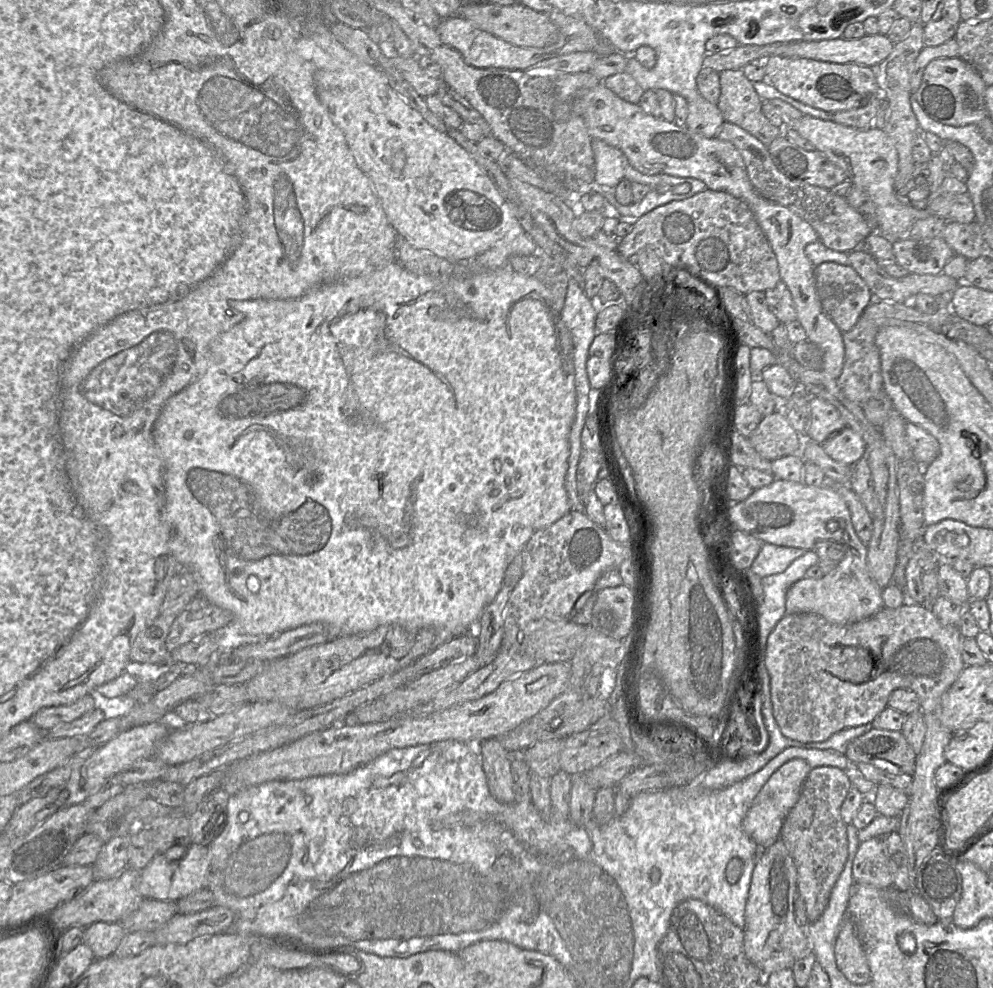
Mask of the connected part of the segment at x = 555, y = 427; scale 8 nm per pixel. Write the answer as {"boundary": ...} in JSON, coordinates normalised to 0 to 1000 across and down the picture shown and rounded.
{"boundary":[[[398,264],[398,265],[396,265],[396,266],[393,266],[393,267],[391,267],[391,268],[388,268],[388,269],[386,269],[386,270],[383,270],[383,271],[380,271],[380,272],[377,272],[377,273],[374,273],[374,274],[371,274],[371,275],[369,275],[369,276],[366,276],[366,277],[363,277],[363,278],[360,278],[360,279],[351,279],[351,280],[346,280],[346,281],[342,281],[342,282],[341,282],[341,283],[338,283],[338,284],[336,284],[336,285],[333,285],[333,286],[329,286],[329,287],[324,287],[324,288],[321,288],[321,289],[318,289],[318,290],[316,290],[316,291],[314,291],[314,293],[312,293],[312,294],[311,294],[311,295],[309,295],[309,296],[308,296],[308,297],[306,297],[306,298],[305,298],[305,299],[303,299],[303,300],[301,300],[301,301],[299,301],[299,302],[295,302],[295,303],[288,303],[288,304],[269,304],[269,303],[249,303],[249,304],[245,304],[245,305],[241,305],[241,307],[240,307],[240,308],[241,308],[241,309],[239,309],[239,313],[240,313],[240,314],[241,314],[241,315],[242,315],[242,316],[243,316],[243,317],[244,317],[244,318],[245,318],[245,319],[246,319],[246,322],[245,322],[245,323],[244,323],[244,325],[243,325],[243,326],[241,326],[241,327],[240,327],[240,328],[238,328],[238,329],[237,329],[237,330],[235,330],[235,331],[234,331],[234,332],[233,332],[233,333],[232,333],[232,334],[230,334],[230,335],[228,335],[228,336],[226,336],[226,337],[224,337],[224,338],[222,338],[222,339],[221,339],[221,340],[220,340],[220,341],[218,341],[218,342],[217,342],[217,343],[216,343],[216,344],[215,344],[215,345],[213,345],[213,347],[212,347],[212,351],[211,351],[211,354],[212,354],[212,360],[213,360],[213,367],[212,367],[212,369],[211,369],[211,370],[210,370],[210,372],[209,372],[209,373],[208,373],[208,376],[207,376],[207,377],[206,377],[206,378],[205,378],[205,379],[204,379],[204,380],[203,380],[203,381],[202,381],[202,382],[200,382],[200,383],[199,383],[199,384],[198,384],[198,385],[196,385],[196,386],[195,386],[195,387],[193,387],[193,388],[192,388],[192,389],[190,389],[190,390],[189,390],[189,391],[188,391],[188,392],[186,392],[186,393],[185,393],[185,394],[184,394],[184,395],[182,395],[182,396],[181,396],[181,397],[179,397],[179,398],[177,398],[177,399],[176,399],[176,400],[174,400],[174,401],[173,401],[173,402],[171,402],[171,403],[170,403],[170,404],[169,404],[169,405],[168,405],[168,407],[167,407],[167,408],[166,408],[166,410],[165,410],[165,412],[164,412],[164,414],[163,414],[163,416],[162,416],[162,418],[161,418],[161,420],[160,420],[160,421],[159,421],[159,423],[158,423],[158,425],[157,425],[157,427],[156,427],[156,429],[155,429],[155,432],[154,432],[154,443],[155,443],[155,447],[156,447],[156,450],[157,450],[157,452],[158,452],[158,454],[159,454],[159,457],[160,457],[160,460],[161,460],[161,462],[162,462],[162,464],[163,464],[163,466],[164,466],[164,471],[165,471],[165,492],[166,492],[166,501],[165,501],[165,512],[164,512],[164,524],[165,524],[165,527],[166,527],[166,529],[167,529],[167,530],[168,530],[168,532],[169,532],[169,537],[170,537],[170,541],[171,541],[171,549],[170,549],[170,555],[171,555],[171,558],[172,558],[172,560],[173,560],[173,562],[174,562],[174,563],[175,563],[175,564],[176,564],[176,566],[177,566],[177,567],[178,567],[178,568],[179,568],[179,570],[181,570],[181,571],[182,571],[182,572],[183,572],[183,573],[185,573],[185,574],[186,574],[186,575],[188,575],[188,576],[189,576],[189,577],[190,577],[190,578],[192,578],[192,579],[193,579],[193,581],[194,581],[194,582],[195,582],[195,584],[196,584],[196,586],[197,586],[197,588],[198,588],[198,590],[199,590],[199,592],[200,592],[200,599],[199,599],[199,601],[198,601],[198,602],[201,602],[201,603],[203,603],[203,604],[205,604],[205,605],[207,605],[207,606],[208,606],[208,607],[209,607],[209,608],[210,608],[210,609],[212,609],[212,610],[213,610],[213,611],[216,611],[216,612],[218,612],[218,613],[220,613],[220,614],[222,614],[222,615],[224,615],[224,616],[227,616],[227,617],[230,617],[230,618],[232,618],[232,619],[233,619],[233,620],[234,620],[234,621],[235,621],[235,624],[236,624],[236,626],[235,626],[235,628],[234,628],[234,629],[233,629],[233,630],[232,630],[232,631],[236,631],[236,632],[237,632],[237,633],[238,633],[238,634],[239,634],[239,635],[240,635],[240,636],[241,636],[241,637],[242,637],[242,638],[244,638],[244,639],[245,639],[245,640],[247,640],[247,641],[248,641],[248,642],[251,642],[251,643],[256,643],[256,644],[265,644],[265,645],[274,645],[274,644],[278,644],[278,643],[280,643],[280,642],[282,642],[282,641],[284,641],[284,640],[286,640],[286,639],[288,639],[288,638],[292,638],[292,637],[295,637],[295,636],[298,636],[298,635],[301,635],[301,634],[304,634],[304,633],[308,633],[308,632],[313,632],[313,631],[322,631],[322,632],[324,632],[324,633],[325,633],[325,634],[326,634],[326,635],[327,635],[327,638],[328,638],[328,640],[329,640],[329,643],[330,643],[330,645],[331,645],[331,647],[338,647],[338,646],[341,646],[341,645],[346,645],[346,644],[353,644],[353,643],[364,643],[364,642],[370,642],[370,641],[373,641],[373,640],[375,640],[375,639],[377,639],[377,638],[379,638],[379,637],[380,637],[380,636],[382,636],[382,635],[384,635],[384,634],[387,634],[387,633],[401,633],[401,634],[404,634],[404,635],[405,635],[405,636],[407,636],[407,637],[408,637],[408,638],[410,638],[410,639],[415,639],[415,640],[416,640],[416,639],[421,639],[421,638],[425,638],[425,637],[429,637],[429,636],[434,636],[434,637],[437,637],[437,638],[439,638],[439,639],[441,639],[441,640],[442,640],[442,641],[444,641],[444,642],[445,642],[445,644],[446,644],[446,645],[450,645],[450,646],[451,646],[451,647],[454,647],[454,646],[458,646],[458,645],[461,645],[461,644],[464,644],[464,643],[467,643],[467,642],[469,642],[469,641],[471,641],[471,640],[472,640],[472,638],[474,638],[474,637],[476,637],[476,638],[479,638],[479,633],[480,633],[480,631],[481,631],[481,629],[482,629],[482,627],[483,627],[483,623],[484,623],[484,621],[485,621],[485,619],[486,619],[486,617],[487,617],[487,616],[488,616],[488,615],[489,615],[489,613],[491,613],[491,612],[492,612],[492,611],[493,611],[493,610],[494,610],[494,609],[495,609],[495,608],[496,608],[496,607],[497,607],[497,606],[498,606],[498,604],[499,604],[499,602],[501,602],[501,601],[502,601],[502,599],[503,599],[503,597],[504,597],[504,595],[505,595],[505,593],[506,593],[506,589],[507,589],[507,585],[508,585],[508,581],[509,581],[509,577],[510,577],[510,575],[511,575],[511,573],[512,573],[512,572],[513,572],[513,570],[514,570],[514,569],[515,569],[515,568],[516,568],[516,567],[517,567],[517,566],[518,566],[518,565],[519,565],[519,564],[520,564],[520,563],[521,563],[521,562],[522,562],[522,561],[524,561],[524,560],[526,560],[526,559],[527,559],[527,557],[528,557],[528,555],[529,555],[529,553],[530,553],[530,551],[531,551],[531,550],[532,550],[532,548],[533,548],[533,547],[534,547],[534,545],[535,545],[535,544],[536,544],[536,541],[537,541],[537,540],[538,540],[538,539],[539,539],[539,538],[540,538],[540,537],[542,537],[542,536],[544,536],[544,535],[546,535],[546,534],[549,534],[549,533],[551,533],[551,532],[554,532],[554,531],[555,531],[555,530],[557,530],[557,529],[558,529],[558,528],[560,528],[560,527],[561,527],[561,526],[563,526],[563,525],[564,525],[564,524],[566,524],[566,523],[567,523],[567,522],[568,522],[568,521],[570,521],[570,520],[571,520],[571,519],[573,519],[573,518],[574,518],[574,517],[575,517],[575,513],[574,513],[574,510],[573,510],[573,507],[572,507],[572,502],[571,502],[571,498],[570,498],[570,496],[569,496],[569,492],[568,492],[568,489],[569,489],[569,482],[570,482],[570,478],[571,478],[571,474],[572,474],[572,463],[573,463],[573,445],[572,445],[572,443],[573,443],[573,437],[574,437],[574,433],[575,433],[575,430],[576,430],[576,428],[577,428],[577,425],[578,425],[578,422],[579,422],[579,411],[580,411],[580,397],[579,397],[579,374],[578,374],[578,367],[577,367],[577,353],[578,353],[578,351],[577,351],[577,345],[576,345],[576,341],[575,341],[575,338],[574,338],[574,336],[573,336],[573,334],[572,334],[572,333],[571,333],[571,332],[570,332],[570,330],[569,330],[569,329],[568,329],[568,327],[567,327],[567,326],[566,326],[566,324],[565,324],[565,322],[564,322],[564,319],[559,319],[559,318],[558,318],[558,317],[557,317],[557,316],[556,316],[556,315],[555,315],[555,313],[554,313],[554,312],[553,312],[553,310],[552,310],[552,309],[551,309],[551,294],[550,294],[550,291],[549,291],[549,290],[548,290],[548,288],[547,288],[547,287],[546,287],[546,286],[545,286],[545,285],[544,285],[544,284],[542,284],[542,283],[541,283],[541,281],[540,281],[540,280],[539,280],[539,279],[530,279],[530,278],[526,278],[526,277],[523,277],[523,276],[521,276],[521,275],[519,275],[519,274],[518,274],[518,273],[517,273],[517,272],[516,272],[516,271],[515,271],[515,270],[514,270],[514,268],[513,268],[513,267],[512,267],[512,266],[511,266],[511,267],[510,267],[510,268],[508,268],[508,269],[506,269],[506,270],[504,270],[504,271],[501,271],[501,272],[488,272],[488,273],[481,273],[481,274],[478,274],[478,275],[477,275],[477,276],[473,276],[473,277],[457,277],[457,278],[455,278],[455,279],[452,279],[452,280],[434,280],[434,279],[426,279],[426,278],[419,278],[419,277],[417,277],[417,276],[415,276],[415,275],[413,275],[413,274],[412,274],[412,273],[410,273],[410,272],[408,272],[408,271],[406,271],[406,270],[405,270],[405,269],[403,269],[403,268],[402,268],[402,267],[401,267],[401,265],[400,265],[400,264]]]}

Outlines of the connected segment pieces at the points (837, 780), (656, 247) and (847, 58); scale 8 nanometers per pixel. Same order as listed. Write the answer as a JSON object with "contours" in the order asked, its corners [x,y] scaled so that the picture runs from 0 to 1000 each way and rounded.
{"contours":[[[[837,775],[818,777],[809,793],[803,813],[795,821],[787,839],[785,849],[803,880],[804,906],[810,911],[815,934],[824,931],[831,921],[854,867],[853,835],[847,828],[846,819],[857,798],[857,790],[850,779]]],[[[713,190],[712,192],[704,194],[692,201],[676,203],[670,207],[666,207],[642,221],[637,227],[636,234],[628,241],[622,243],[623,245],[620,254],[633,266],[639,269],[641,269],[644,254],[650,251],[655,251],[662,256],[662,258],[669,264],[672,270],[674,270],[677,274],[680,274],[679,276],[690,276],[692,278],[696,277],[702,280],[702,282],[705,283],[705,285],[709,288],[714,288],[716,290],[719,288],[735,290],[747,297],[748,299],[751,299],[757,295],[770,296],[773,293],[779,291],[787,283],[781,258],[777,253],[769,235],[764,229],[758,215],[747,202],[729,193],[720,193]]],[[[871,35],[866,39],[831,39],[785,45],[778,56],[809,58],[844,65],[884,67],[899,51],[893,35]]]]}

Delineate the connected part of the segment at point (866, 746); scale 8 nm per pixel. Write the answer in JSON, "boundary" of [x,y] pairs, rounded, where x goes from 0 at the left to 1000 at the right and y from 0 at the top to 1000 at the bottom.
{"boundary":[[[878,737],[876,740],[858,749],[850,762],[858,772],[876,772],[888,778],[897,778],[899,782],[920,783],[923,763],[912,750],[907,740]]]}

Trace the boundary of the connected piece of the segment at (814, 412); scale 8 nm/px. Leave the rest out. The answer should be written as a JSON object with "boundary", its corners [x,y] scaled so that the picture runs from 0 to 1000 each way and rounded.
{"boundary":[[[824,402],[815,403],[816,425],[811,442],[825,449],[852,432],[844,414]]]}

